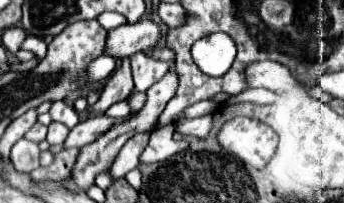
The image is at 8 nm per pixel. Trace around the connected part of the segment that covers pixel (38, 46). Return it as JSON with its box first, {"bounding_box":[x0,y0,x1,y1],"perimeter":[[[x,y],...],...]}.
{"bounding_box":[21,35,47,59],"perimeter":[[[29,35],[29,37],[25,39],[25,43],[21,45],[21,49],[29,49],[29,51],[33,51],[39,59],[43,59],[43,57],[45,57],[45,51],[47,51],[47,43],[45,43],[43,37]]]}

